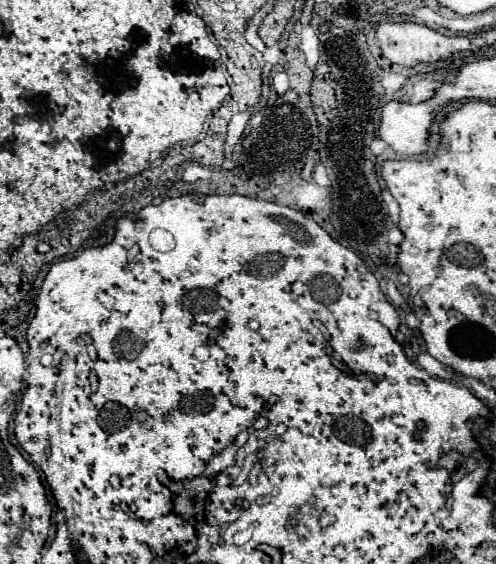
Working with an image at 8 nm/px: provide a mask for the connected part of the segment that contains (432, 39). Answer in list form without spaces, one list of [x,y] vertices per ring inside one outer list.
[[[412,21],[384,23],[384,25],[378,27],[376,37],[378,37],[380,45],[382,45],[384,57],[388,57],[392,63],[398,63],[398,65],[404,65],[404,67],[414,67],[420,61],[432,63],[432,61],[438,61],[442,57],[448,57],[454,51],[474,51],[474,49],[478,49],[472,43],[472,35],[448,37],[448,35],[442,35],[442,33],[426,27],[426,25],[418,25],[418,23],[412,23]]]

